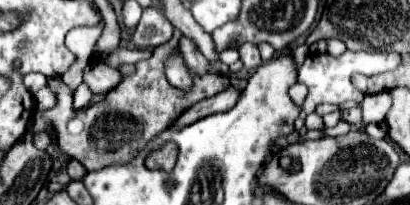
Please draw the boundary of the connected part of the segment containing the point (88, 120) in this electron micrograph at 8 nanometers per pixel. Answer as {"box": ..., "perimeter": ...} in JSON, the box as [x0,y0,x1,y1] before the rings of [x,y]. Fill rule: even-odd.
{"box":[30,28,230,172],"perimeter":[[[175,28],[169,42],[154,48],[150,58],[140,60],[136,64],[134,76],[124,78],[100,102],[94,102],[82,110],[74,110],[72,114],[74,124],[76,122],[82,124],[82,130],[78,134],[74,132],[70,134],[72,130],[70,120],[66,122],[66,116],[61,116],[61,109],[56,109],[56,106],[45,110],[36,109],[30,130],[46,132],[48,128],[52,128],[56,132],[60,150],[70,158],[76,158],[78,162],[82,162],[88,168],[88,172],[106,168],[110,164],[132,160],[152,138],[156,138],[160,132],[170,128],[186,108],[190,108],[192,104],[204,98],[212,98],[230,86],[228,76],[208,72],[206,76],[194,76],[194,92],[178,92],[178,88],[170,88],[170,82],[166,80],[166,60],[178,52],[177,43],[180,36],[184,34]]]}

